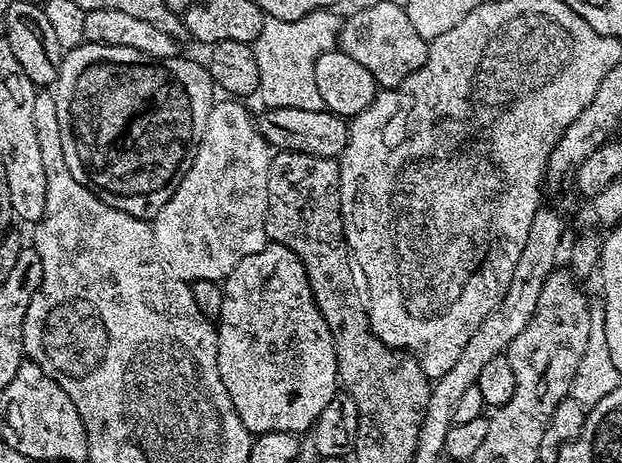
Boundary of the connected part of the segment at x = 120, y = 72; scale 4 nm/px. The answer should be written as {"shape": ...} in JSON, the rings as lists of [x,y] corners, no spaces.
{"shape":[[[82,42],[73,50],[64,51],[61,60],[61,71],[57,77],[57,85],[52,91],[55,100],[55,108],[59,112],[59,136],[63,140],[63,160],[75,176],[79,184],[83,184],[99,200],[111,204],[111,208],[119,208],[136,218],[152,220],[157,213],[171,200],[175,188],[179,188],[179,180],[187,176],[191,164],[197,155],[199,144],[203,140],[203,132],[207,128],[207,116],[211,112],[215,101],[215,87],[213,77],[208,69],[189,58],[178,56],[176,58],[152,58],[147,52],[139,52],[139,48],[123,48],[122,46],[108,46],[107,44],[95,44],[94,42]]]}

